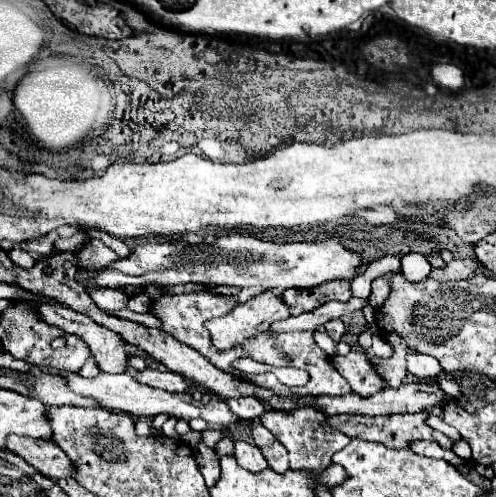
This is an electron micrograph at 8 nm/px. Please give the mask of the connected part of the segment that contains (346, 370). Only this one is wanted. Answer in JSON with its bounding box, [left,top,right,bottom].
[333,351,387,397]

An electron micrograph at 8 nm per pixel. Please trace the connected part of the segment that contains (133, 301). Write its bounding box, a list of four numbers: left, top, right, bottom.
[129,293,151,313]

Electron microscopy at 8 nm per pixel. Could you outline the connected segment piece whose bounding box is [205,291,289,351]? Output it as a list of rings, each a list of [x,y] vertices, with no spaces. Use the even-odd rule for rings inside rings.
[[[263,291],[263,293],[255,295],[255,297],[251,297],[247,303],[239,303],[231,313],[207,321],[205,327],[211,333],[213,345],[217,349],[225,351],[225,349],[233,349],[233,347],[241,345],[247,337],[255,337],[255,335],[267,331],[271,323],[281,321],[281,319],[287,319],[287,317],[289,317],[289,311],[287,311],[287,305],[283,303],[281,295],[277,291]]]

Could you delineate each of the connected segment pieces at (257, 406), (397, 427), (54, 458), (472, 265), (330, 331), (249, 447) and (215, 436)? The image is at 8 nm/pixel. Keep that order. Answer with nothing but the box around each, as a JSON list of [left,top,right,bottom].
[[225,397,265,421],[327,413,453,449],[5,435,75,479],[429,257,479,281],[325,319,345,343],[233,439,267,473],[203,429,231,449]]

